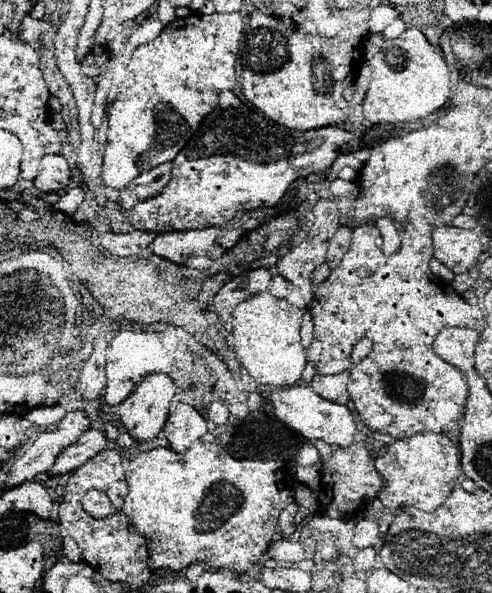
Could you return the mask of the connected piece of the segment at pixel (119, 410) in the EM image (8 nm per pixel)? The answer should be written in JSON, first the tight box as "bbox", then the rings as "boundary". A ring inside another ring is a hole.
{"bbox":[101,374,176,442],"boundary":[[[150,374],[136,386],[136,390],[126,400],[122,400],[122,404],[114,406],[112,410],[107,410],[105,405],[101,410],[115,414],[136,442],[146,442],[150,438],[156,438],[164,430],[166,420],[170,416],[170,402],[174,398],[174,392],[176,392],[176,382],[172,378],[164,374]]]}

